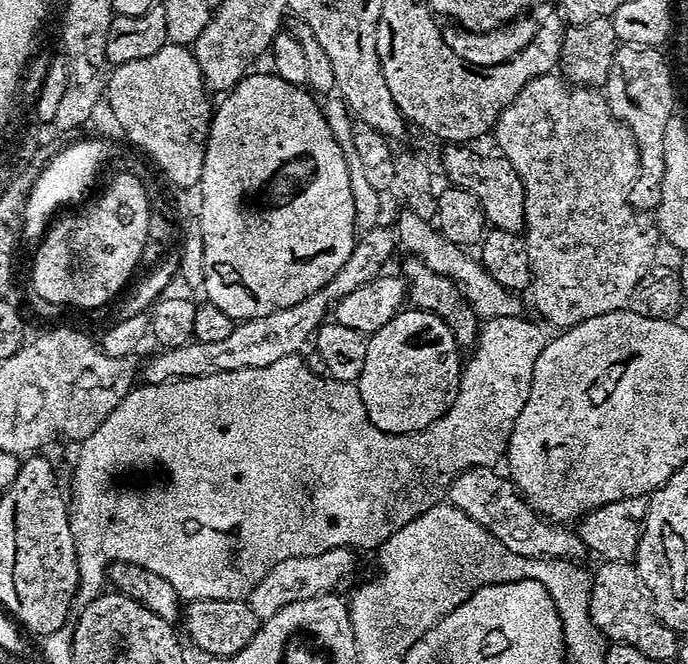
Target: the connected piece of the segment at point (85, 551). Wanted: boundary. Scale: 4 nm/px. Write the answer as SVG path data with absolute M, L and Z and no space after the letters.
M520 316L490 318L489 320L483 321L480 324L480 332L476 336L476 343L471 351L467 353L466 359L463 361L462 371L460 373L460 389L450 406L450 410L446 410L446 414L442 414L442 418L438 418L438 422L426 426L426 430L407 432L406 434L390 434L389 432L378 430L378 426L374 426L374 422L370 422L370 418L366 414L366 406L362 406L362 398L360 397L359 390L356 389L355 383L331 378L324 379L325 381L319 380L300 361L301 357L299 355L281 358L279 362L274 362L271 366L262 366L261 368L243 368L242 370L230 370L229 372L211 372L205 376L195 376L194 378L186 378L185 380L168 380L165 384L141 383L139 386L133 387L132 391L126 394L126 398L122 398L118 402L118 406L114 406L114 410L110 410L110 414L104 419L102 426L98 426L98 430L94 430L94 434L90 434L82 441L79 445L80 453L76 456L76 469L72 472L72 500L70 496L70 507L66 512L68 528L72 532L72 546L76 561L76 575L78 577L78 583L74 588L75 603L83 606L91 602L91 600L96 599L97 596L105 591L106 562L113 560L134 562L134 566L146 566L146 570L154 570L154 574L166 578L166 582L170 582L170 586L174 586L174 590L179 594L181 601L184 602L189 600L243 600L250 594L250 590L254 590L254 586L258 586L258 582L262 582L262 578L266 578L266 574L270 574L270 570L274 570L274 566L278 566L278 562L286 562L286 558L302 558L303 556L322 554L331 548L350 547L354 550L361 550L360 548L379 549L380 545L384 544L386 538L390 538L390 534L396 531L397 528L406 526L406 522L418 518L418 514L422 514L427 508L437 503L447 493L449 486L452 485L452 480L458 473L465 472L467 468L492 468L495 465L495 460L499 456L501 459L507 453L508 439L514 430L514 422L518 418L518 414L522 414L522 406L526 406L526 398L530 394L530 382L534 378L534 362L538 362L538 354L542 354L546 343L546 336L540 333L539 326L534 321L528 319Z

